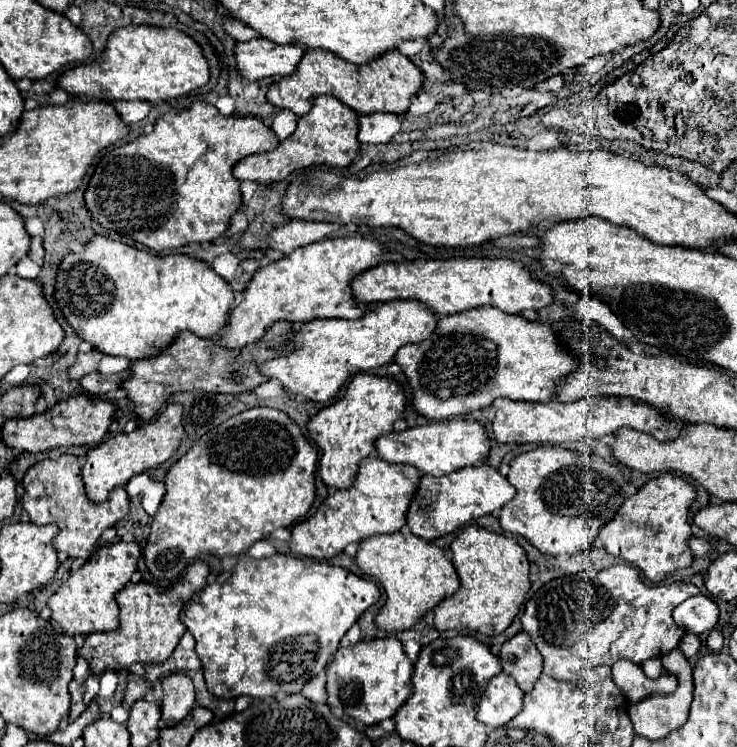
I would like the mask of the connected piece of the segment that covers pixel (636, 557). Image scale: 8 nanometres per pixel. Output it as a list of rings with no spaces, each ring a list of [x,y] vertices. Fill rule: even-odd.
[[[662,474],[646,482],[636,496],[620,506],[614,520],[600,530],[600,540],[612,556],[642,570],[650,582],[660,582],[668,572],[688,568],[694,562],[694,554],[688,546],[692,536],[688,512],[694,498],[696,490],[690,482],[676,474]]]

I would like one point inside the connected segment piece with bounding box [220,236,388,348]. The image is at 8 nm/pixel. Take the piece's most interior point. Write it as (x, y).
(313, 282)

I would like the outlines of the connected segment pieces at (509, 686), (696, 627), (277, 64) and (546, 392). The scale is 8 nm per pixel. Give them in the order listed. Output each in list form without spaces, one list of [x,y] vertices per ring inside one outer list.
[[[502,672],[488,682],[478,704],[478,718],[488,728],[500,728],[522,710],[522,698],[524,692],[514,678]]]
[[[696,594],[684,600],[672,612],[674,622],[684,628],[688,634],[704,634],[710,632],[718,622],[718,606],[704,594]]]
[[[254,38],[236,44],[238,70],[248,80],[260,80],[266,76],[290,76],[302,56],[304,50],[296,44],[280,46],[266,38]]]
[[[474,308],[440,318],[432,336],[418,344],[406,344],[398,350],[394,362],[410,378],[412,404],[430,420],[448,420],[490,406],[496,398],[550,402],[556,398],[560,378],[570,376],[580,366],[580,358],[572,356],[558,340],[548,324],[530,322],[522,316],[510,316],[498,308]]]

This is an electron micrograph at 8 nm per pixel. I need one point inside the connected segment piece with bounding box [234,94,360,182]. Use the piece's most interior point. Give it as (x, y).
(328, 135)

